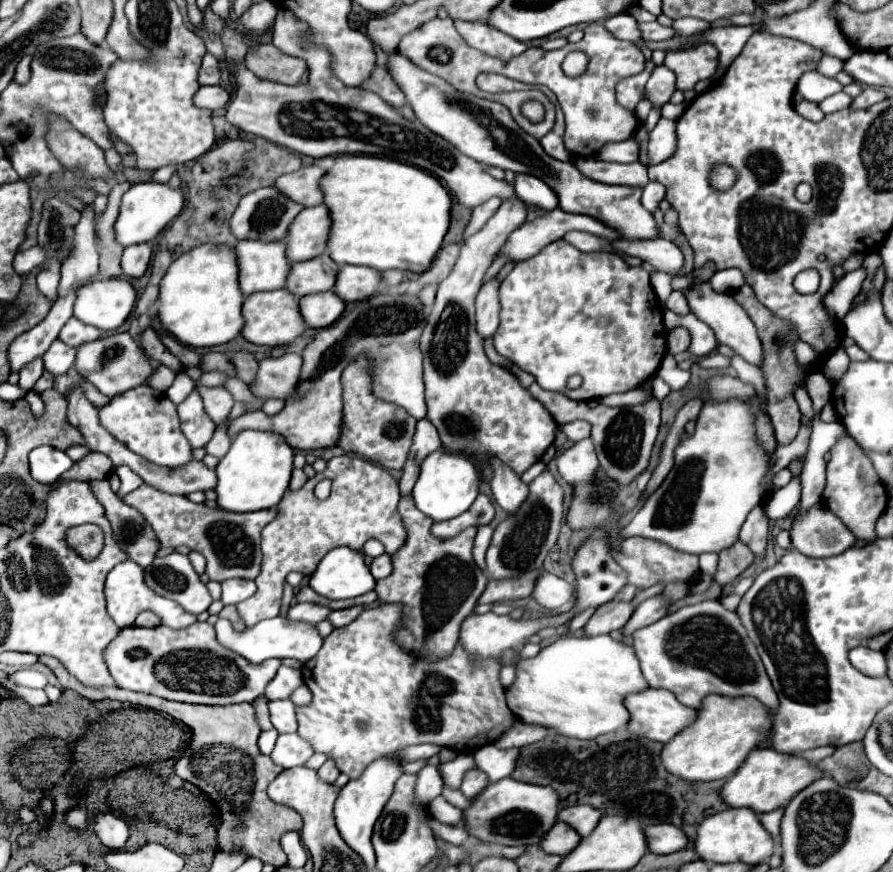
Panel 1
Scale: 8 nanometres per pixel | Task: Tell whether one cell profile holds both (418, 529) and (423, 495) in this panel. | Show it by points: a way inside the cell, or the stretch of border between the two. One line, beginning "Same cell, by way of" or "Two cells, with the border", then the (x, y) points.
Two cells, with the border (412, 495), (414, 505), (417, 505), (417, 508), (423, 514), (426, 514), (427, 516), (433, 518), (434, 523)

